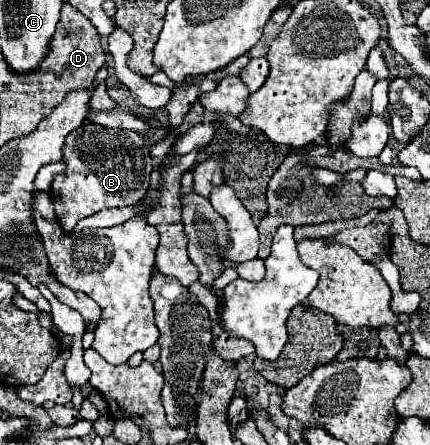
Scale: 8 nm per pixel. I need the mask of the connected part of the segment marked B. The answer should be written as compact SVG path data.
M84 123L66 137L64 163L66 171L56 175L52 181L50 199L54 203L60 227L66 233L70 233L84 217L104 209L136 205L144 199L150 187L150 173L154 169L146 141L140 133L108 129L94 123Z

